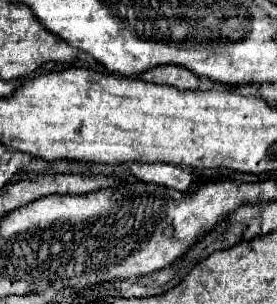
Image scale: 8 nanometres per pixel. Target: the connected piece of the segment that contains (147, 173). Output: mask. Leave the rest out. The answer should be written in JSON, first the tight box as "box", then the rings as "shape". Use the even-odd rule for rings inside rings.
{"box":[128,164,194,192],"shape":[[[130,164],[128,172],[136,176],[138,180],[144,182],[154,182],[162,184],[168,188],[176,188],[180,192],[186,192],[188,188],[194,186],[194,176],[186,172],[180,166],[170,166],[170,164]]]}

